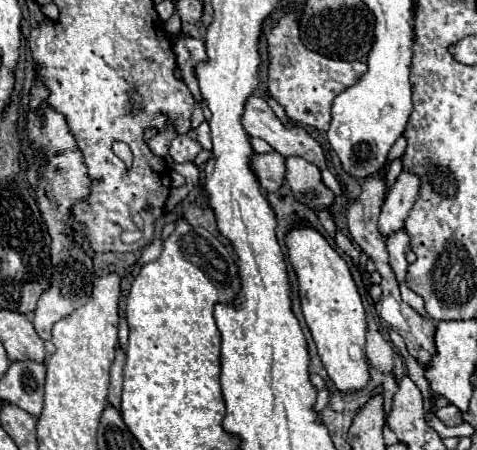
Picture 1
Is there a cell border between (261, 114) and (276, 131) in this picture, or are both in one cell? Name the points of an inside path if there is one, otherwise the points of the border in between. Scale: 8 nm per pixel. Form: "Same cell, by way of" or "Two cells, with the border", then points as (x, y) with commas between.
Same cell, by way of (270, 123)

